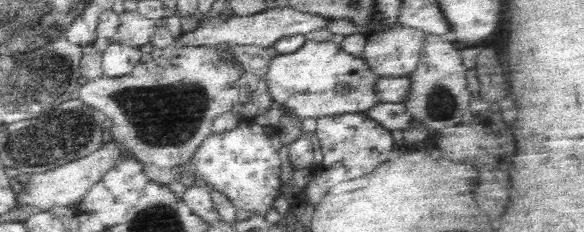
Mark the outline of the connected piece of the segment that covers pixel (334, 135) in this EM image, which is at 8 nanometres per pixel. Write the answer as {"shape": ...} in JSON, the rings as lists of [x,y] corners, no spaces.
{"shape":[[[360,114],[318,118],[316,135],[324,159],[315,172],[315,180],[304,190],[305,202],[313,204],[313,206],[335,183],[359,178],[359,175],[367,174],[379,162],[389,160],[389,152],[395,150],[391,146],[391,142],[393,142],[391,138],[393,137],[390,131]]]}

